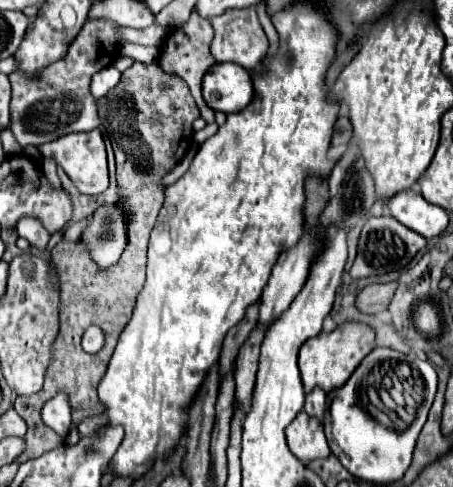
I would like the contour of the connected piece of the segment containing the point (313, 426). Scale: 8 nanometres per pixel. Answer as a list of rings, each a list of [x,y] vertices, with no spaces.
[[[301,411],[285,427],[285,437],[291,453],[297,459],[303,459],[303,463],[331,455],[331,449],[323,433],[323,423],[315,417],[309,417],[305,411]]]

